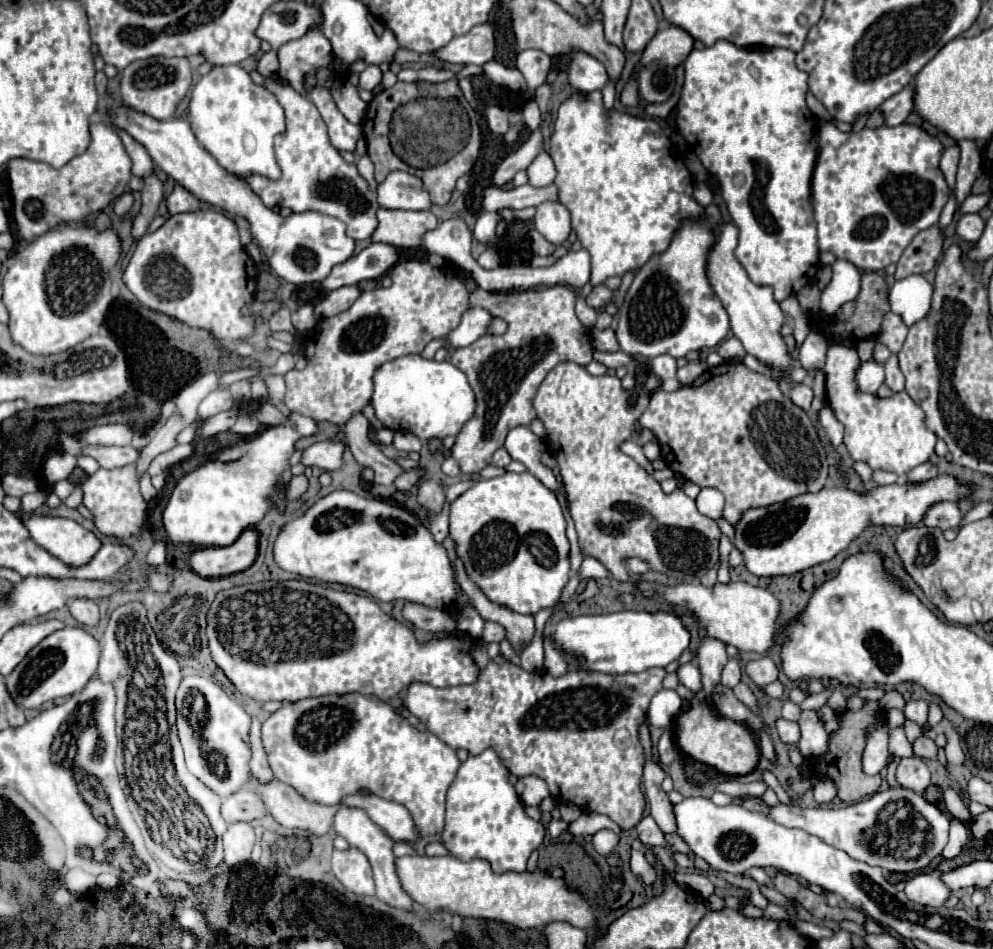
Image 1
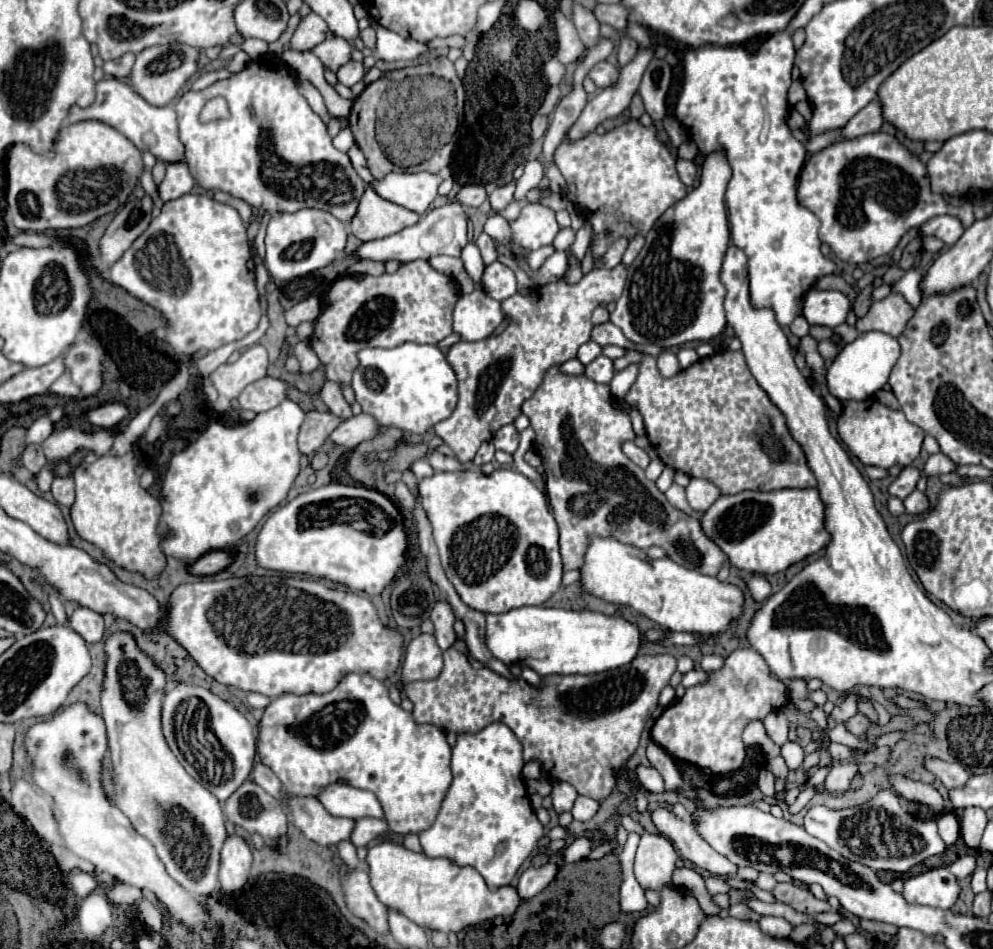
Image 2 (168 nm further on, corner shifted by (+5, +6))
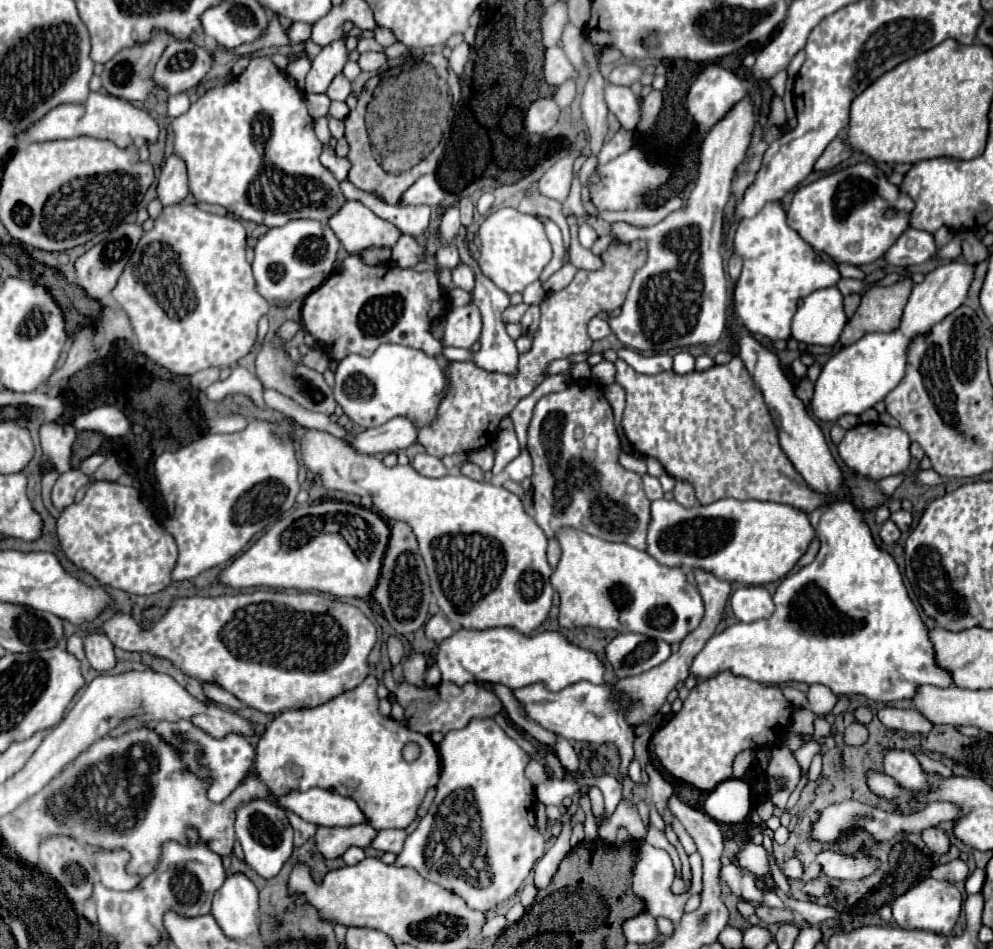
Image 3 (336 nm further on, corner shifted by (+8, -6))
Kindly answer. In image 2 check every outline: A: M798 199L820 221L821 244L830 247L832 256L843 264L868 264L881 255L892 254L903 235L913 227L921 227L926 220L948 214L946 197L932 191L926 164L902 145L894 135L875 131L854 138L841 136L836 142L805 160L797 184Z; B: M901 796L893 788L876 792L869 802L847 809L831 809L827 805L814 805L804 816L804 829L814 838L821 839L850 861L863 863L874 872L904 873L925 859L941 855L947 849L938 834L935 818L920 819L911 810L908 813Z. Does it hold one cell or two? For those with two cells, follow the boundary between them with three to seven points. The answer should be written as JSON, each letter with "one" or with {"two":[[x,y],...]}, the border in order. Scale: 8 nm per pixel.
{"A":"one","B":"one"}

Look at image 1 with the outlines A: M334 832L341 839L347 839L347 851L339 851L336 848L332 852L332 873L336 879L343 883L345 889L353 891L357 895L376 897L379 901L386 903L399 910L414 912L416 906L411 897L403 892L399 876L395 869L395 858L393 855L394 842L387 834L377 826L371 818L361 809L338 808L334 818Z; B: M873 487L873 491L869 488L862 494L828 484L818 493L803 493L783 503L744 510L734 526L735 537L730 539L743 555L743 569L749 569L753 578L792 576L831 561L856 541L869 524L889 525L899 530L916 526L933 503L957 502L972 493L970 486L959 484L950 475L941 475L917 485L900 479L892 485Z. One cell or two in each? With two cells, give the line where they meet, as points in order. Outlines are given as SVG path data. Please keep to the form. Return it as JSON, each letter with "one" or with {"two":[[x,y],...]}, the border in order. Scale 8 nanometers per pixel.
{"A":{"two":[[347,847],[357,848],[366,857],[371,867],[376,896]]},"B":"one"}

